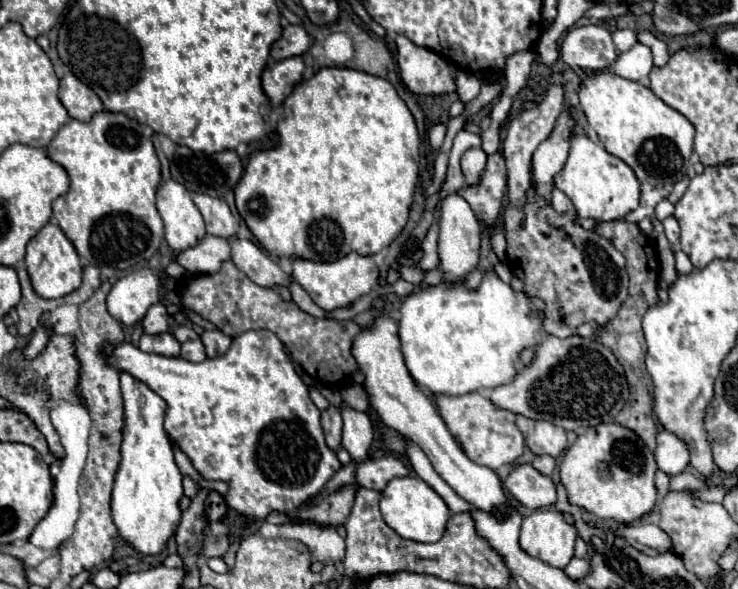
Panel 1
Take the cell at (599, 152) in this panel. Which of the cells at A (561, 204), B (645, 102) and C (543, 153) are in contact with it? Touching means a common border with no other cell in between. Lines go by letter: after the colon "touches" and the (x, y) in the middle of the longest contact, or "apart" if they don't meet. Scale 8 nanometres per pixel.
A: touches (566, 196)
B: touches (618, 158)
C: touches (563, 163)

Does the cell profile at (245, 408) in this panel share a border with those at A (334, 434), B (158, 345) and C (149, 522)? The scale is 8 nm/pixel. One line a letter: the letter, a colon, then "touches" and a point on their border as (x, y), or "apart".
A: touches (324, 434)
B: touches (155, 353)
C: touches (157, 394)

